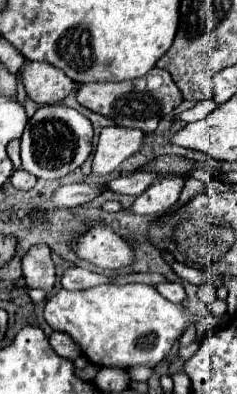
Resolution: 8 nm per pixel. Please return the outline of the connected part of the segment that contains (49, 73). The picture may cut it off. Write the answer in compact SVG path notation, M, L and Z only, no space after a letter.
M38 61L26 63L22 81L26 87L26 95L38 105L60 103L74 89L74 81L62 69Z

